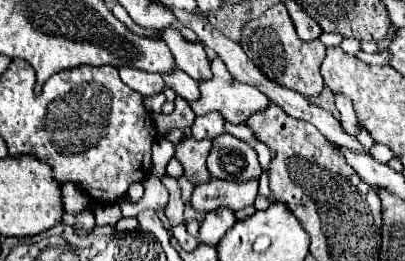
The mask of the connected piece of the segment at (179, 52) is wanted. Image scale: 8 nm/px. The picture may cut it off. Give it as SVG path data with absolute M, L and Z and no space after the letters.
M165 28L163 30L163 40L169 46L169 50L173 52L179 70L187 72L197 82L201 82L205 78L211 78L209 58L207 58L201 44L187 42L177 28Z

